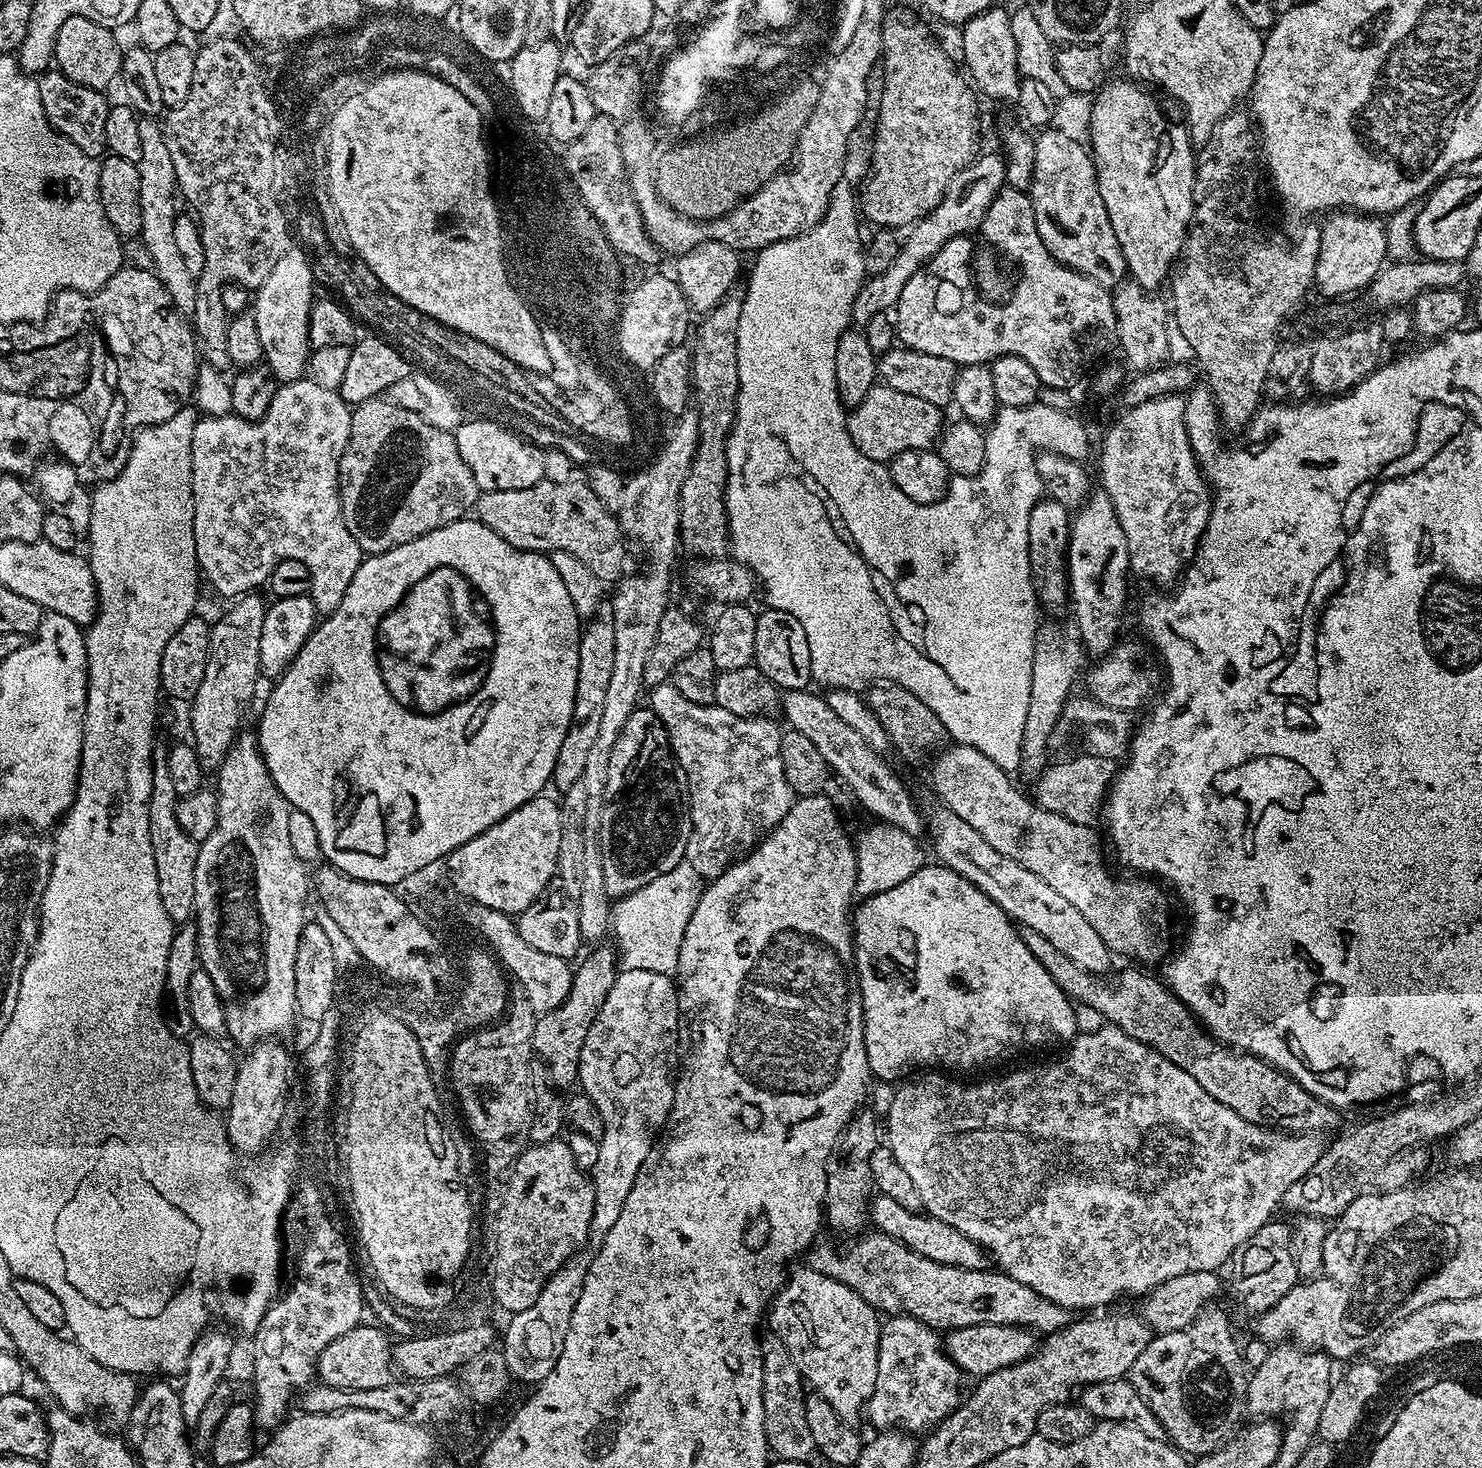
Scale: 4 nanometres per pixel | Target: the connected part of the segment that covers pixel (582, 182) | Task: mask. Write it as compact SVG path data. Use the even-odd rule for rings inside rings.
M596 115L594 122L573 144L567 145L562 152L563 166L578 186L583 202L593 212L605 230L610 247L625 261L637 260L640 264L656 264L662 259L659 246L653 243L644 228L642 210L638 206L632 184L628 181L626 162L622 158L620 133L617 121L608 116Z

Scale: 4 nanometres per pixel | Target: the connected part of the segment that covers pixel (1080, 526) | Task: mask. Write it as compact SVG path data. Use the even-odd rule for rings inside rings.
M1096 490L1071 517L1072 528L1068 531L1068 589L1070 612L1076 615L1074 625L1080 641L1089 657L1103 658L1121 639L1120 627L1124 624L1124 611L1128 608L1128 578L1130 579L1130 554L1126 535L1118 520L1118 514L1105 491Z

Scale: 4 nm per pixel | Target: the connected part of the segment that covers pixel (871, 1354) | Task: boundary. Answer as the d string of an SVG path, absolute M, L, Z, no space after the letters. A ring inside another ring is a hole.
M801 1266L796 1273L785 1279L776 1297L772 1300L770 1311L766 1316L766 1324L786 1346L786 1354L794 1358L794 1366L798 1366L807 1387L817 1396L824 1396L830 1406L834 1406L840 1419L845 1422L861 1419L870 1394L874 1394L874 1386L878 1382L878 1346L880 1345L881 1317L876 1309L870 1307L858 1293L850 1290L842 1282L830 1278L826 1274L818 1274L818 1270Z

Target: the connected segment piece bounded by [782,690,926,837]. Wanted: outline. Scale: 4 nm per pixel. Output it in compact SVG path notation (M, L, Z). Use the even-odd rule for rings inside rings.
M812 690L784 692L782 696L782 716L788 719L787 727L804 734L813 742L815 749L822 754L829 769L844 779L844 784L856 795L856 800L877 821L892 824L911 836L919 837L925 831L926 820L920 816L920 808L912 797L912 792L900 781L900 776L884 761L885 757L875 752L871 746L830 710L823 695L815 696Z

